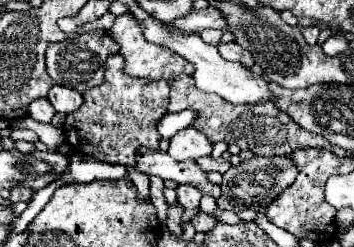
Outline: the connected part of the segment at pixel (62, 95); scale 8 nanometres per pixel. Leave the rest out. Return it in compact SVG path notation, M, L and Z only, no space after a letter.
M63 85L51 87L47 99L51 101L51 105L55 107L57 113L65 113L65 115L73 113L83 103L83 97L75 89L69 89L69 87L63 87Z

